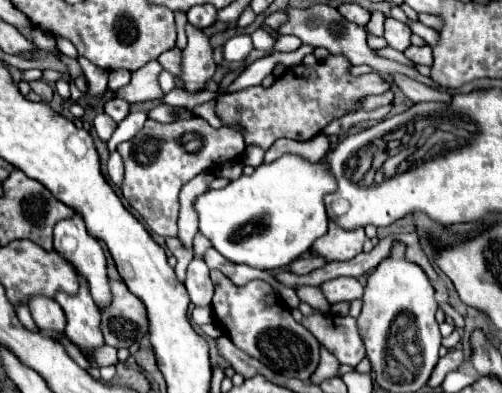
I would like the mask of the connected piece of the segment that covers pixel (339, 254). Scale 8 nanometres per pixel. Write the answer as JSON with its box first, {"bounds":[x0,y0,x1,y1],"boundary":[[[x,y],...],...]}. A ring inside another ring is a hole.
{"bounds":[312,220,366,262],"boundary":[[[330,220],[326,236],[318,238],[312,244],[312,250],[324,256],[328,262],[332,260],[350,260],[356,254],[362,252],[362,244],[366,240],[364,228],[354,228],[354,230],[344,230],[336,222]]]}

